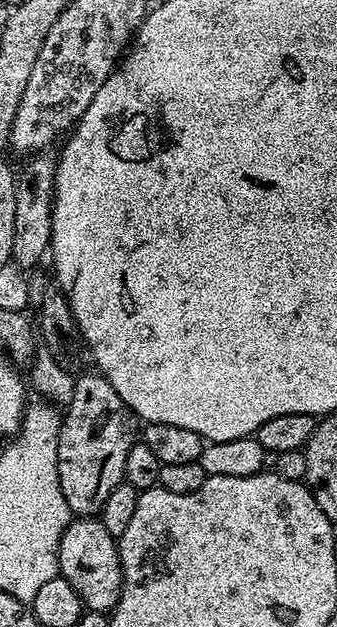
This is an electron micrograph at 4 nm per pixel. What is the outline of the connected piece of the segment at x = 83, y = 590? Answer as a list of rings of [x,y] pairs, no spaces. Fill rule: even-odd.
[[[72,518],[59,542],[59,575],[73,585],[73,593],[77,593],[86,610],[114,611],[123,588],[119,545],[98,518]]]

